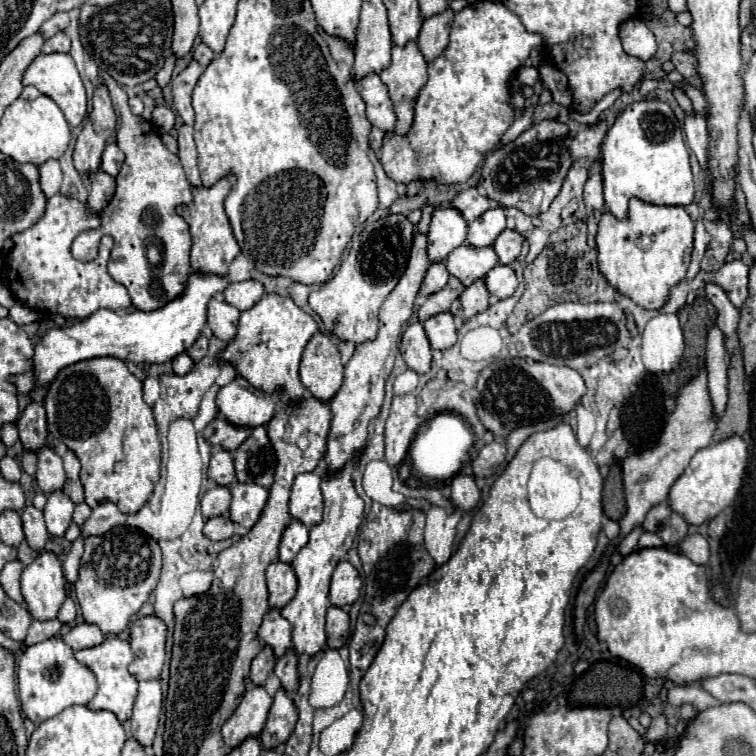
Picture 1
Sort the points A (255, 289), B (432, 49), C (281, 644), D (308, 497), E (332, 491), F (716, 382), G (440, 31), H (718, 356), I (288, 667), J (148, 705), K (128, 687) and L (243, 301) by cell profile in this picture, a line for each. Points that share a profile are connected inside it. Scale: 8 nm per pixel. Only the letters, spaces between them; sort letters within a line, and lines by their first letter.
A L
B G
C
D
E
F H
I
J
K

